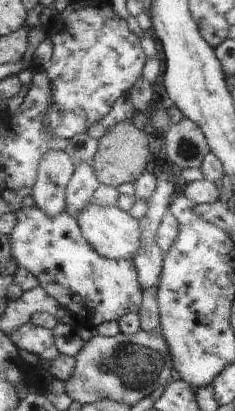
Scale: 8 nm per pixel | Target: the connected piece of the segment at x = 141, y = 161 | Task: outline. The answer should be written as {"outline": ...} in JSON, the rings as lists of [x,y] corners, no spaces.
{"outline":[[[126,121],[107,130],[98,140],[99,151],[92,164],[100,185],[111,187],[121,186],[125,183],[133,183],[146,173],[145,168],[151,160],[151,150],[149,150],[149,136],[143,132],[133,122]]]}

